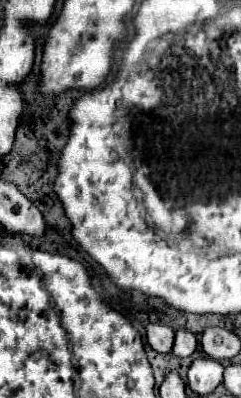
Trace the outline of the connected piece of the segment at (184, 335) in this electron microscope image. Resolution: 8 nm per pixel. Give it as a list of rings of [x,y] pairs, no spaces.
[[[186,328],[176,330],[172,352],[174,352],[176,356],[180,356],[180,358],[186,358],[186,356],[190,356],[194,350],[196,350],[196,336],[194,336],[192,332],[188,332]]]

